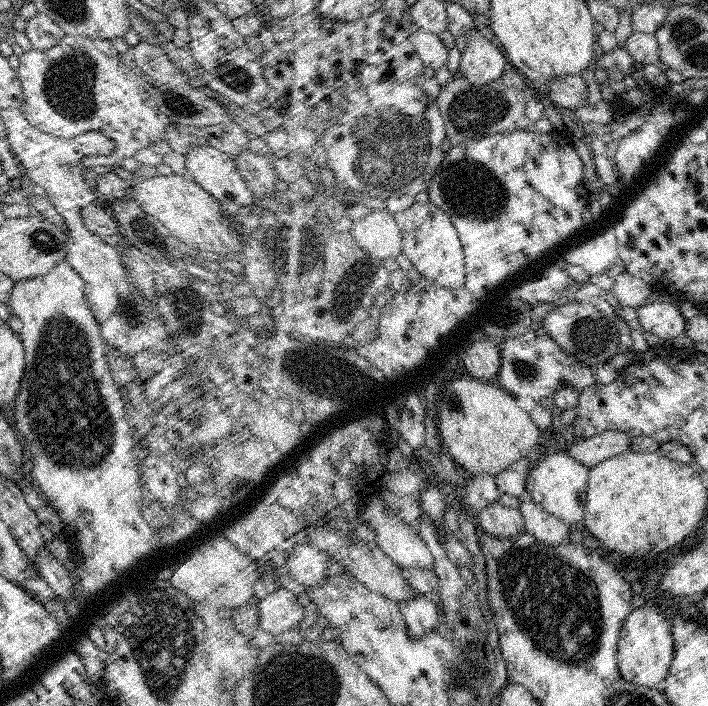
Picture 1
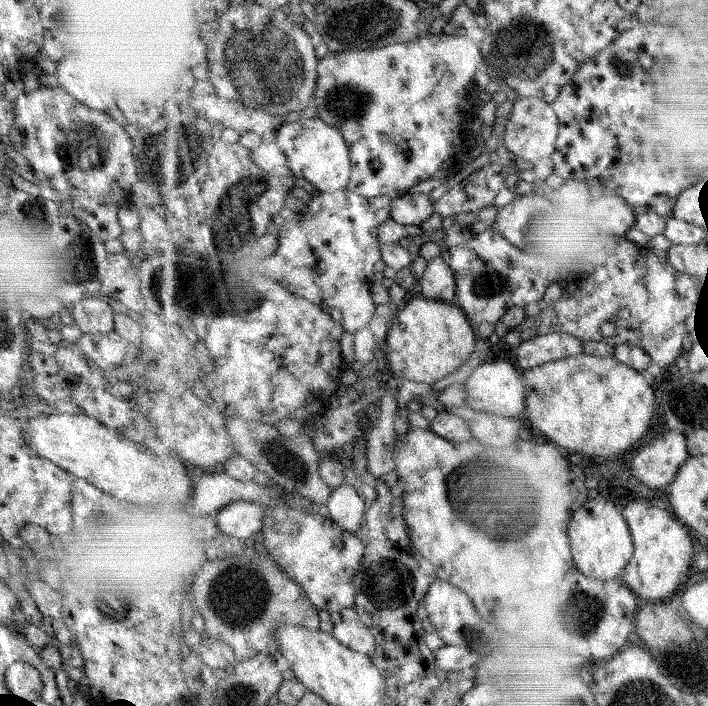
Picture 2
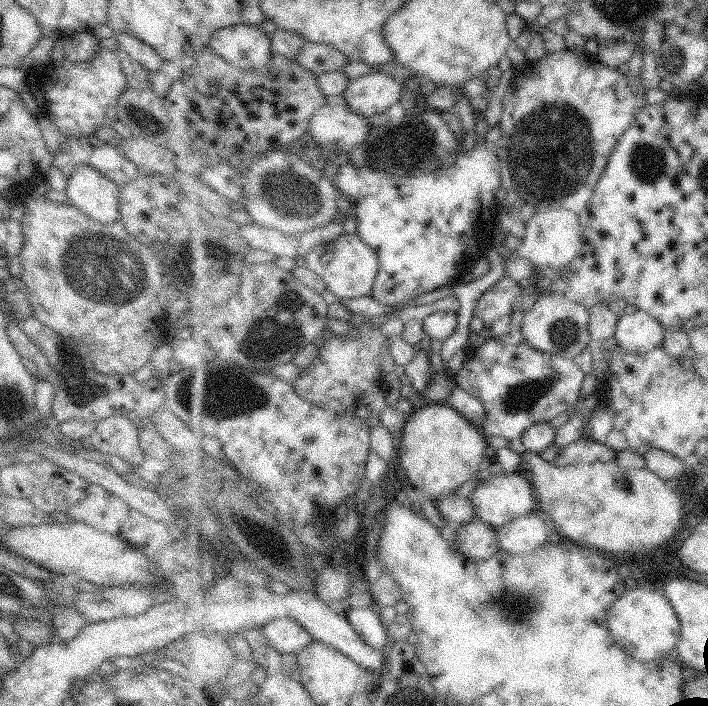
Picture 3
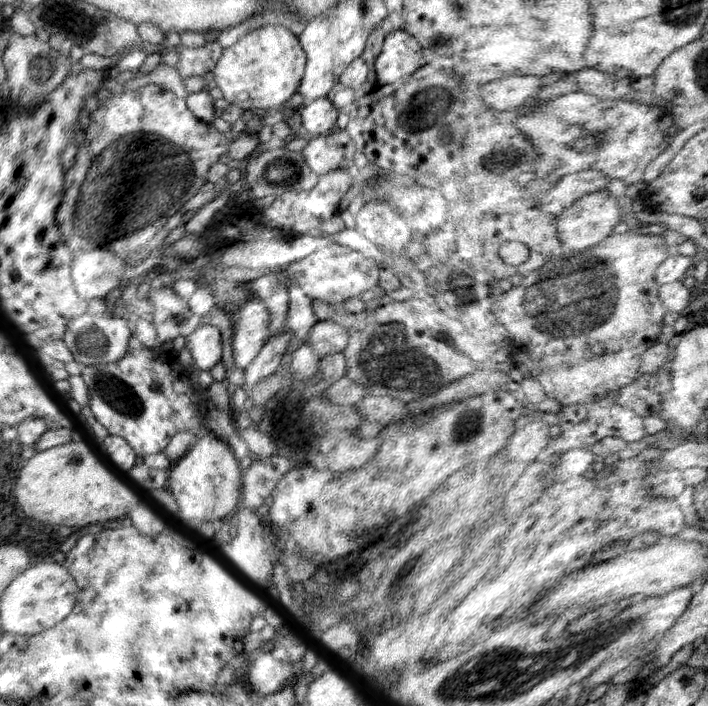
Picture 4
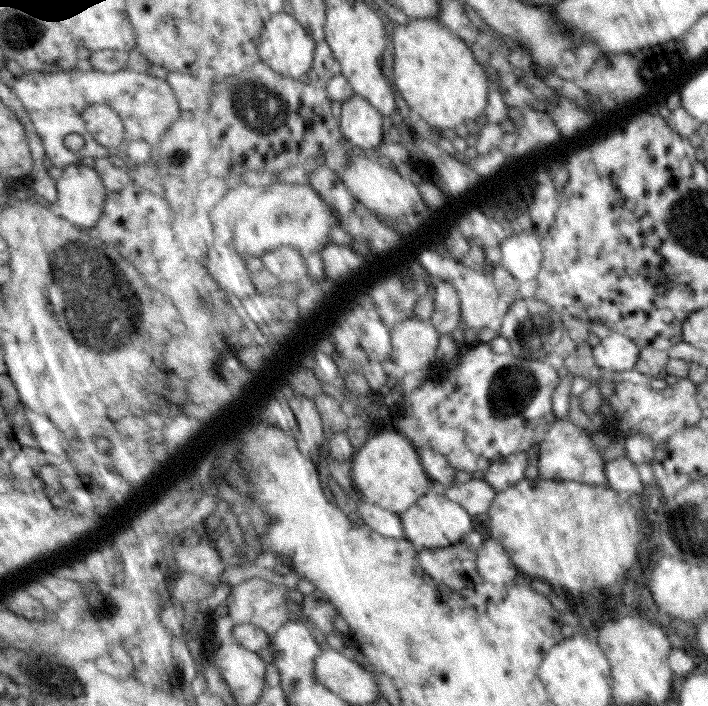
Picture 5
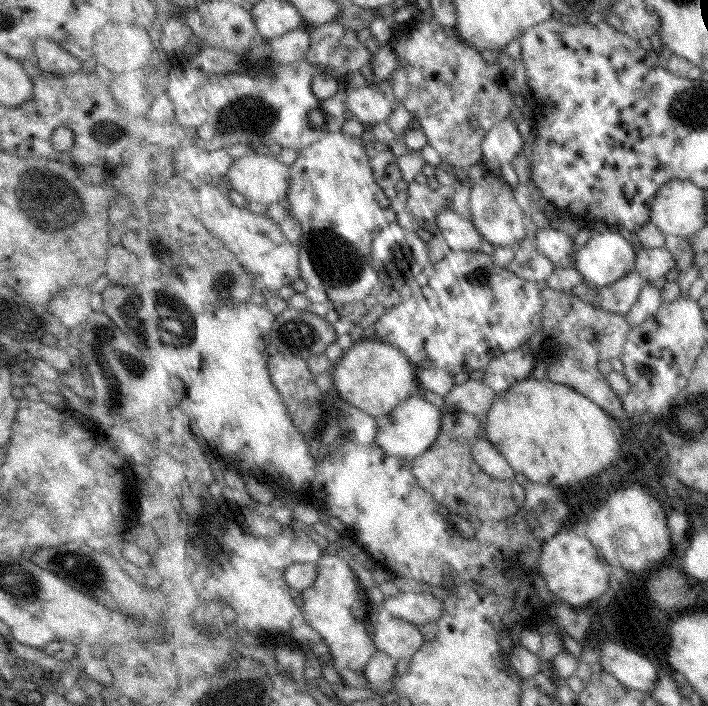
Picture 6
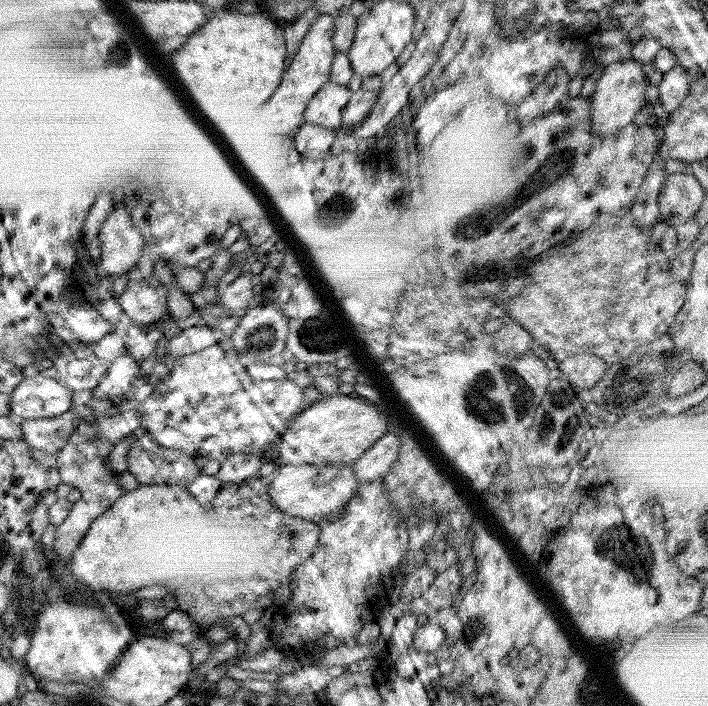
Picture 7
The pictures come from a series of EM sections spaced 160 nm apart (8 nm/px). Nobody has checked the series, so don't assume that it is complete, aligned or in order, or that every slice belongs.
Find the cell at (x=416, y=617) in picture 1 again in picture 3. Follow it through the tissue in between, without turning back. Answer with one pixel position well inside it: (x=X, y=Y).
(x=368, y=625)

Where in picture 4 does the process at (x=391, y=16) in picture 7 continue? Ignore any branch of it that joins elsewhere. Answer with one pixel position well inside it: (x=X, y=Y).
(x=397, y=58)

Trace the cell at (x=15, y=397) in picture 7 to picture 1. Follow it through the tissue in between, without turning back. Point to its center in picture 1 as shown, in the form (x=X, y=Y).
(x=663, y=319)

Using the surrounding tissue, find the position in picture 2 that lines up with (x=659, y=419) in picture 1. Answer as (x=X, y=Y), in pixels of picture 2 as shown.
(x=604, y=323)

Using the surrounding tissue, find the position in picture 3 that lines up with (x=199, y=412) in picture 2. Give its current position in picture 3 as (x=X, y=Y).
(x=226, y=518)

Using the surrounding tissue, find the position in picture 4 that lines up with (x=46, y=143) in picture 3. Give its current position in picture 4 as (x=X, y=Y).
(x=639, y=190)

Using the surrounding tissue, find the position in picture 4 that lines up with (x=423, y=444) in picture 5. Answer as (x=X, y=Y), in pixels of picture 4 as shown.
(x=189, y=438)

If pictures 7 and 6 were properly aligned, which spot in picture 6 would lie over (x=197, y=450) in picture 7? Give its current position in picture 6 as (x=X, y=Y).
(x=475, y=353)

